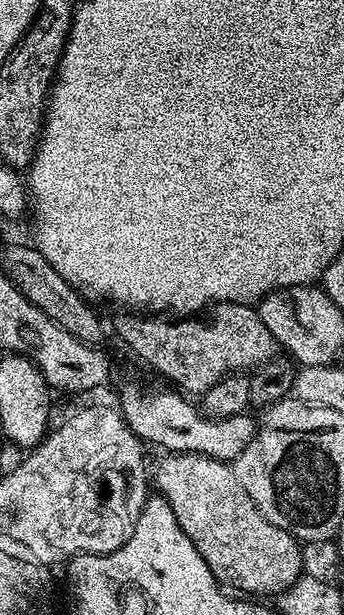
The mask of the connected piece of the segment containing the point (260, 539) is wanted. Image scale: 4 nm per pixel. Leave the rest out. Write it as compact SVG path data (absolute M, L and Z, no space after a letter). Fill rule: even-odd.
M169 455L162 459L161 463L157 467L157 477L155 479L157 483L158 494L166 499L170 507L173 510L173 515L177 518L178 526L181 527L185 535L188 535L190 541L195 547L197 547L198 553L203 559L205 559L206 566L209 567L210 571L213 572L213 575L220 584L224 586L231 586L243 591L247 591L249 595L272 595L272 597L277 597L289 588L291 588L294 583L302 576L303 567L302 567L302 553L300 542L296 537L294 537L289 532L273 525L271 521L267 520L264 515L261 514L260 509L257 508L254 500L251 495L245 491L244 487L241 486L241 483L237 479L232 466L226 462L221 462L216 460L214 457L207 455L203 457L201 455Z

